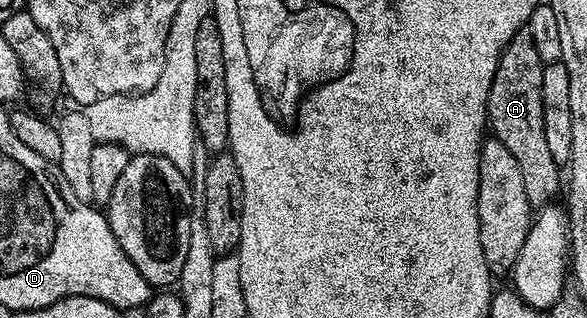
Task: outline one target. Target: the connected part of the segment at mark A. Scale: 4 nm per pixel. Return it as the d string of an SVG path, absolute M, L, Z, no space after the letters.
M529 29L518 30L502 50L486 101L489 129L493 137L498 138L508 152L512 152L516 164L520 164L520 176L524 176L524 188L532 200L550 198L557 192L560 170L560 163L552 160L552 152L548 152L548 140L544 140L543 65L540 52L536 52L536 44L532 44Z

